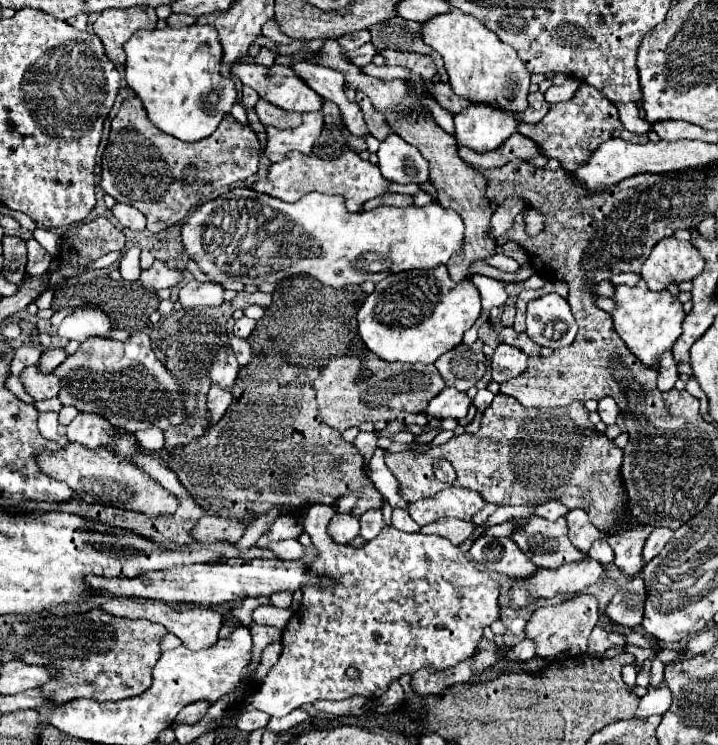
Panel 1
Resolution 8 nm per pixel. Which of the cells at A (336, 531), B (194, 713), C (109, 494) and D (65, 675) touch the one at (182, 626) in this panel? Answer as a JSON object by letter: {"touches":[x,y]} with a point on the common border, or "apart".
{"A":"apart","B":"apart","C":"apart","D":{"touches":[134,619]}}

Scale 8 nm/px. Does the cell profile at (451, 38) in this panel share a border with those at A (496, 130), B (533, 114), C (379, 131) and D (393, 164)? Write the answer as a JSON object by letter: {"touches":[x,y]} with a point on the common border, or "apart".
{"A":{"touches":[495,106]},"B":{"touches":[526,105]},"C":"apart","D":"apart"}

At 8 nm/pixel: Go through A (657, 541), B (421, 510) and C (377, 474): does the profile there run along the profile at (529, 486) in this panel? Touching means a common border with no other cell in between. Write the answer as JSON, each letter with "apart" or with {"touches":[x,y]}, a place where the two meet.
{"A":{"touches":[643,547]},"B":{"touches":[471,489]},"C":{"touches":[396,478]}}

